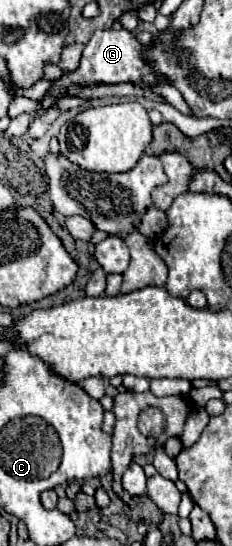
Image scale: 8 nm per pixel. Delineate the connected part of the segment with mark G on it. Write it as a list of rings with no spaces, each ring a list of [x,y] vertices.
[[[100,30],[100,32],[94,32],[90,42],[86,44],[84,48],[84,54],[82,54],[82,60],[80,60],[80,66],[72,72],[64,72],[62,78],[56,80],[54,88],[46,92],[46,96],[42,98],[42,106],[44,110],[48,110],[56,100],[58,100],[58,90],[64,90],[66,86],[70,84],[98,84],[98,82],[104,82],[104,84],[118,84],[118,82],[148,82],[148,84],[162,84],[164,78],[158,76],[150,64],[146,64],[142,58],[140,58],[140,52],[142,52],[142,44],[134,38],[132,32],[128,30]]]

